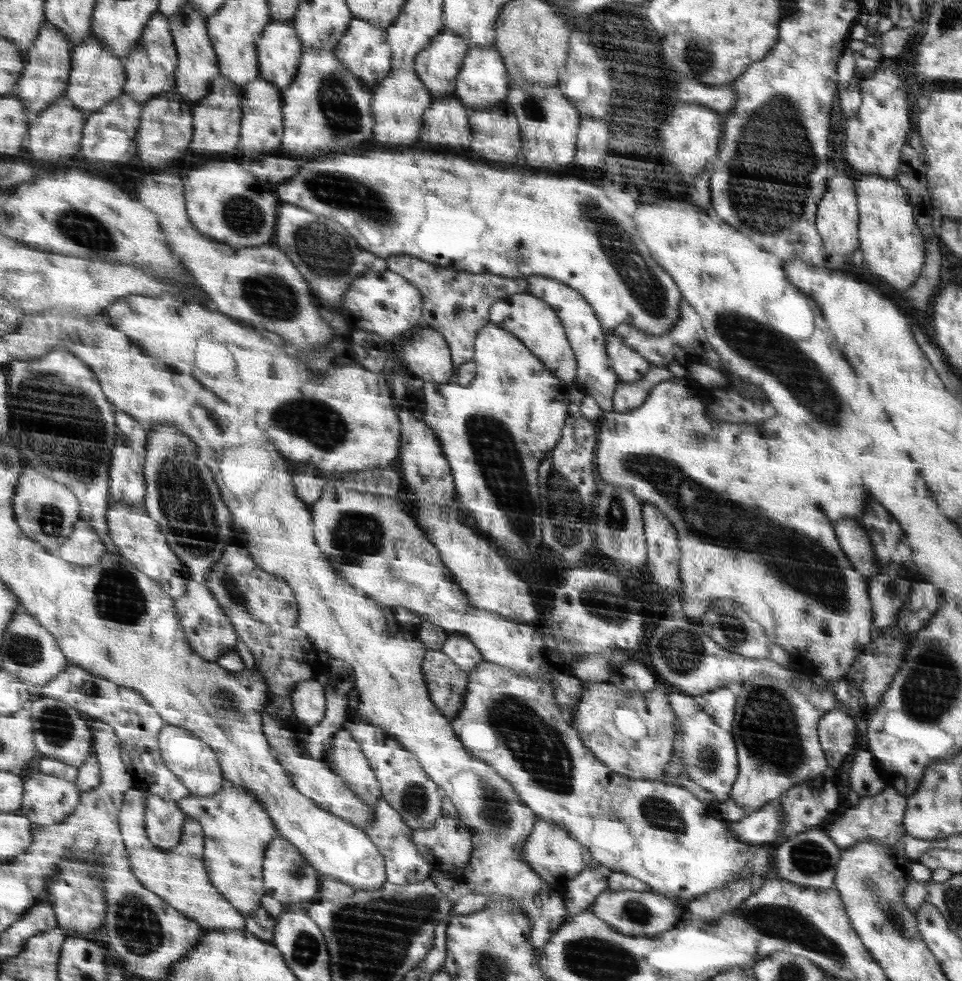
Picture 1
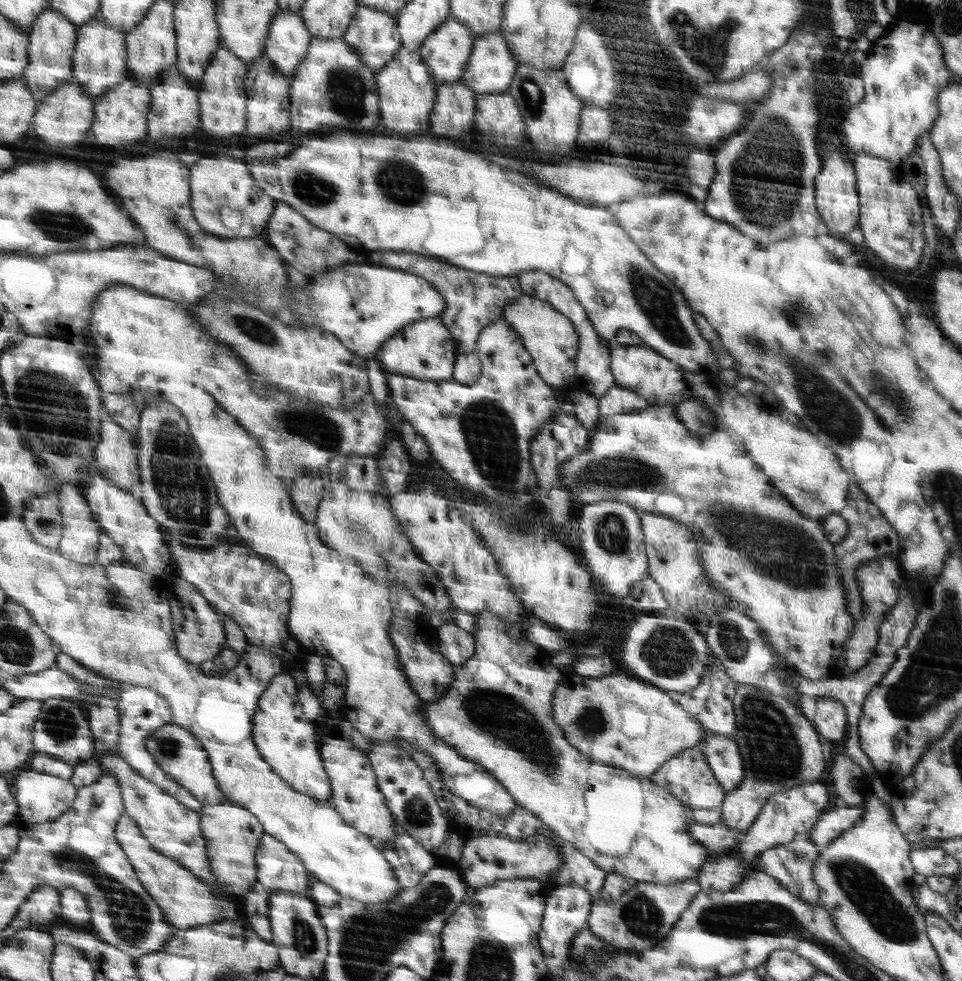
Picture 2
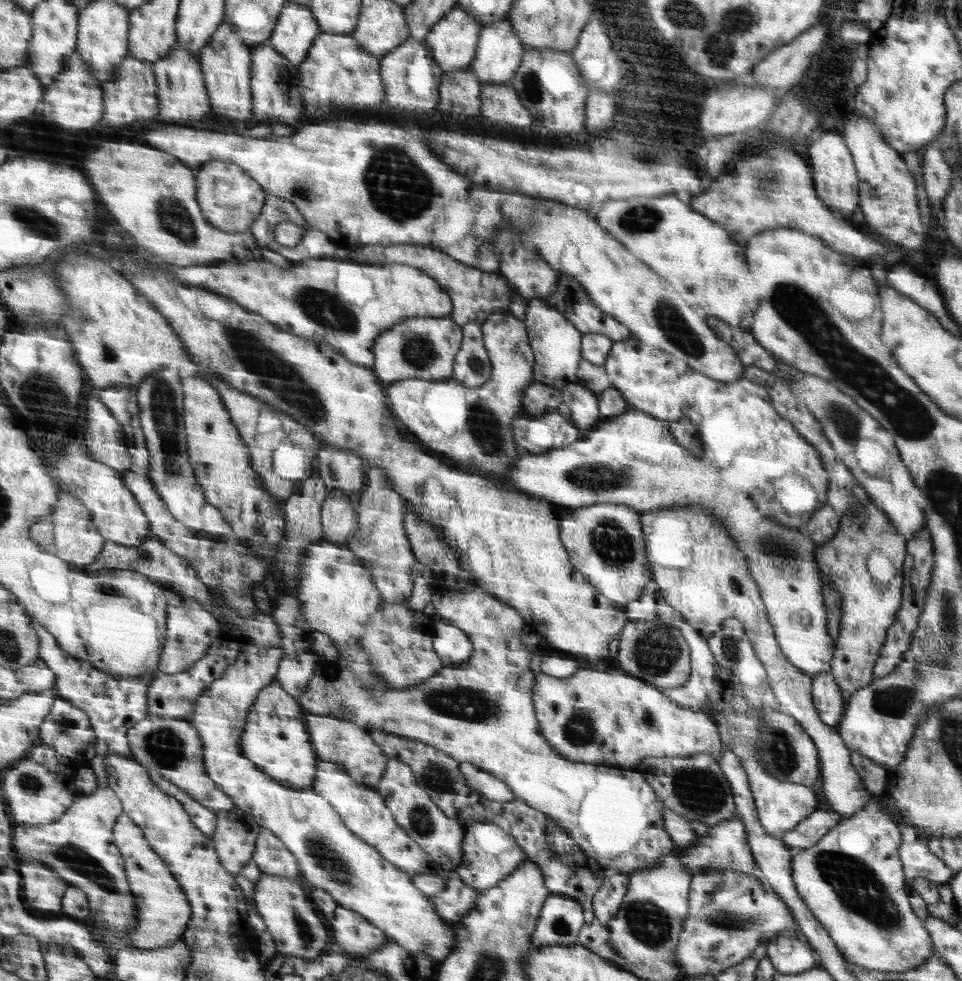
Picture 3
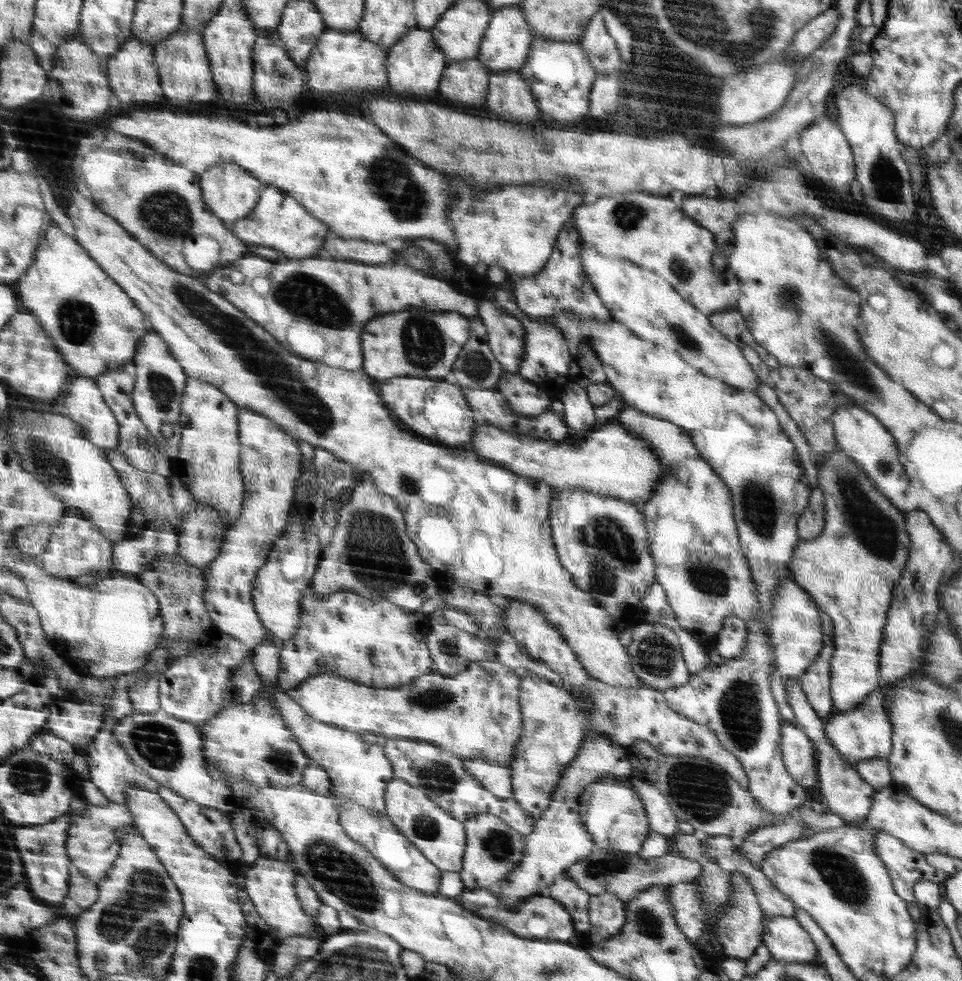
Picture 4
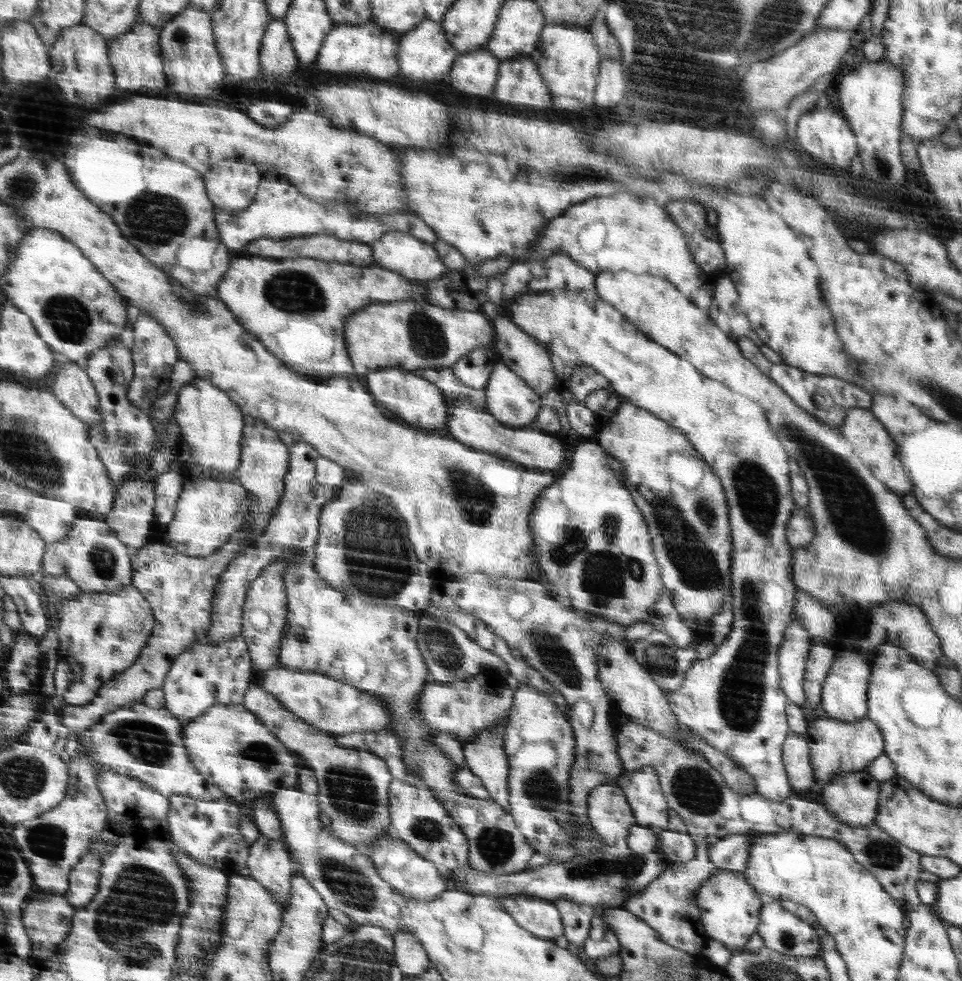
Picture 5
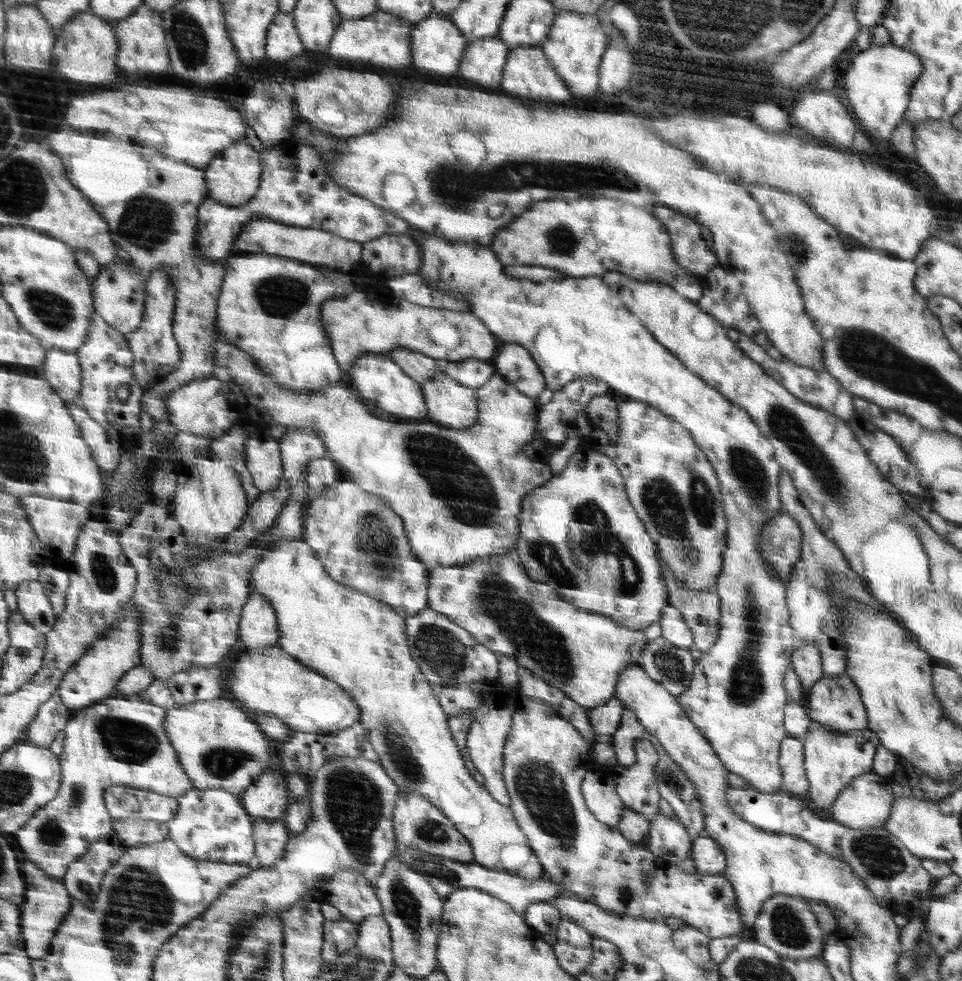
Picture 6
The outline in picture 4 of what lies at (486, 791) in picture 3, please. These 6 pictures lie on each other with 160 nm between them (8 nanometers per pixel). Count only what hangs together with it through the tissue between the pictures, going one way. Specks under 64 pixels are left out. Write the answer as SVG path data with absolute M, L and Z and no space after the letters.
M465 757L462 766L472 778L480 782L486 790L496 794L497 798L513 798L512 773L509 768L504 768L500 764L494 764L486 758Z

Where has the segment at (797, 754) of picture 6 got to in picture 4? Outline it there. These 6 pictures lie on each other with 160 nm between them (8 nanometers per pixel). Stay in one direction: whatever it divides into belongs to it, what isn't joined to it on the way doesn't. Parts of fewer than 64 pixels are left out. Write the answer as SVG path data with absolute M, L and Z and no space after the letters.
M782 718L782 748L786 770L798 784L804 788L814 787L816 784L816 760L814 760L814 746L807 734L792 721Z

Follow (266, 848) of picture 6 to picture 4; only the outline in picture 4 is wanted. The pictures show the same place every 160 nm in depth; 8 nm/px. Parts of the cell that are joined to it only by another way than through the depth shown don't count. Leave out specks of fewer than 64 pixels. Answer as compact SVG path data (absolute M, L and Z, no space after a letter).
M260 856L249 866L245 874L246 893L253 902L256 910L258 910L261 917L275 930L277 935L280 935L283 940L288 937L298 935L312 935L320 938L320 928L314 924L314 918L311 918L305 913L304 907L301 906L301 901L298 899L296 890L296 874L294 870L286 864L286 860L279 860L278 858Z

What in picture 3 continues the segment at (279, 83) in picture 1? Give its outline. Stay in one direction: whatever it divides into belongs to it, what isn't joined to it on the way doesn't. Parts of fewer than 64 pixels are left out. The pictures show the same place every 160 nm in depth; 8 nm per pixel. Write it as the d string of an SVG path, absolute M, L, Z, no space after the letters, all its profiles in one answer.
M290 3L281 10L269 41L283 57L299 65L308 56L309 49L321 33L309 4Z

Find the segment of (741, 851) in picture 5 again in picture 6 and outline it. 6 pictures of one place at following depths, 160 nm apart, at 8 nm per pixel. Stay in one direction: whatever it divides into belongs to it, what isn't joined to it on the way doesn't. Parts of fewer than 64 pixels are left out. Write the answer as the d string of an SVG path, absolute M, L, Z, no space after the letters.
M696 837L691 844L691 859L698 874L722 874L726 857L721 846L710 837Z

